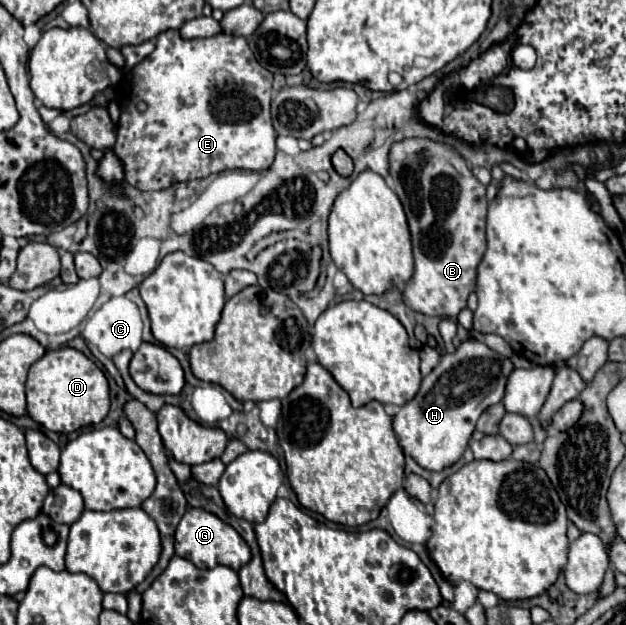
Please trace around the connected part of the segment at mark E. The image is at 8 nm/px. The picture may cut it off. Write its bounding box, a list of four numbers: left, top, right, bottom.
[113,30,275,190]

